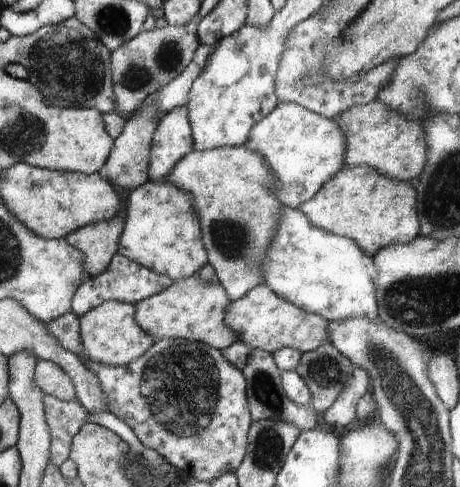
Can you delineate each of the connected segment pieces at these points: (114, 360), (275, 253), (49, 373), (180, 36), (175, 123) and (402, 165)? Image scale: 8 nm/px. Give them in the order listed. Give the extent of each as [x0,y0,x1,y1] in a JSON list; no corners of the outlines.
[[81,301,154,366],[262,207,380,322],[34,360,77,402],[110,14,201,119],[149,107,193,182],[335,98,428,182]]

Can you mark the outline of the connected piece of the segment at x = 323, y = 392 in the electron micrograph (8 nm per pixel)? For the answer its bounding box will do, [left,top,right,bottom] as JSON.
[295,341,354,412]

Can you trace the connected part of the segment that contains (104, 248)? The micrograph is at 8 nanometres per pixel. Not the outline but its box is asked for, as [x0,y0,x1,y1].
[64,208,125,278]

